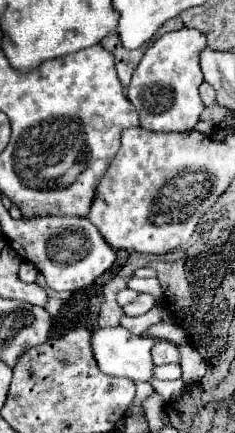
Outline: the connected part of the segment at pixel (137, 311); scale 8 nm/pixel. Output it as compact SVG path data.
M138 294L138 298L123 307L123 311L128 316L138 316L148 312L155 305L155 300L148 294Z

